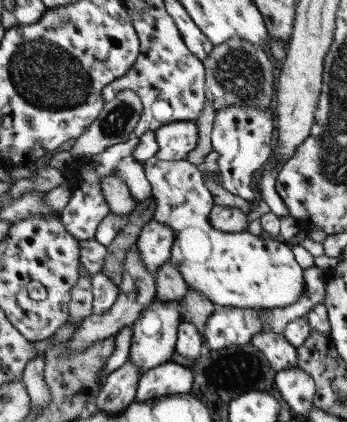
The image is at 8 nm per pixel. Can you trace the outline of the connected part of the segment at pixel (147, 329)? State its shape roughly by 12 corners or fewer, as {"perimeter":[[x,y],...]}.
{"perimeter":[[155,297],[131,326],[141,372],[172,360],[182,308]]}

